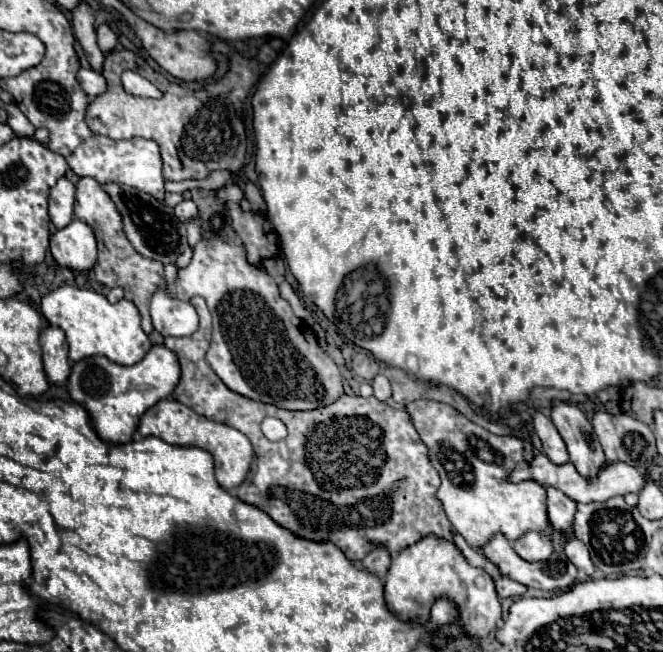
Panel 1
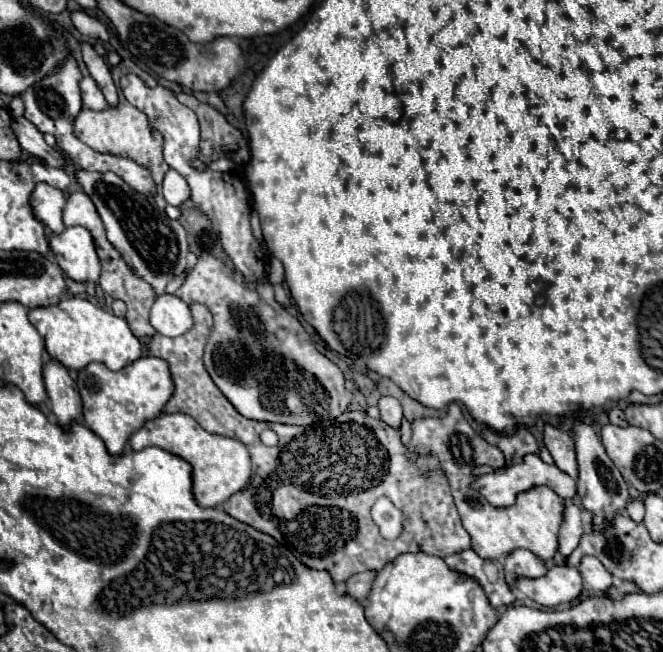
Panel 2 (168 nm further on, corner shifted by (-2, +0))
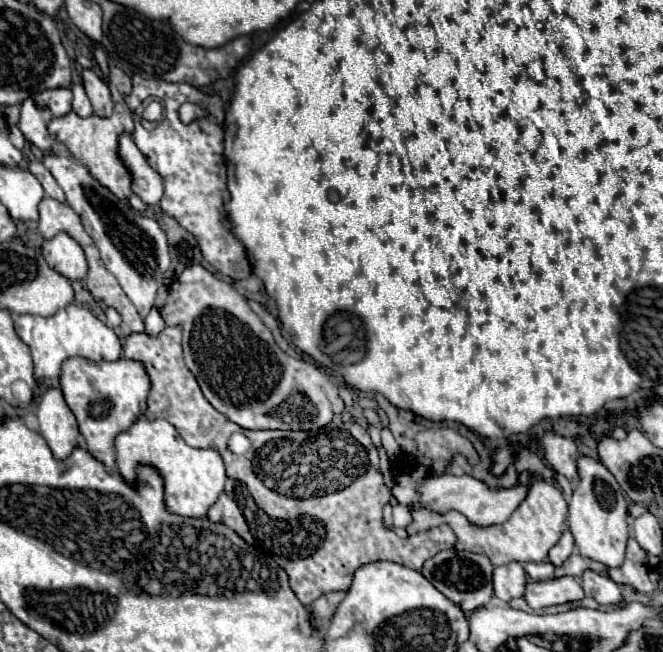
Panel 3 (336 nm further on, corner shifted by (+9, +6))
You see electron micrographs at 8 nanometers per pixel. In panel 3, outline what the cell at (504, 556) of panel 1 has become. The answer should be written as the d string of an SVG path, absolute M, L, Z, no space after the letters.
M565 575L557 579L547 579L547 581L529 581L525 585L525 601L533 609L549 607L549 605L559 605L567 601L579 601L583 599L583 589L577 577Z

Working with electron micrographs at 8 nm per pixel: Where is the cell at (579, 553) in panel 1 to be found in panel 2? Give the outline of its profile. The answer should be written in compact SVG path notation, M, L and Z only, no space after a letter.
M584 557L580 565L580 575L588 583L590 589L598 593L606 593L612 587L612 575L604 569L604 565L596 557Z

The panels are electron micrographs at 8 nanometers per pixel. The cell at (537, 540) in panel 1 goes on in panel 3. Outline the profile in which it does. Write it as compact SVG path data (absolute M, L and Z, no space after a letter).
M517 561L493 569L493 589L495 589L495 595L503 601L521 597L525 583L527 583L527 573L523 565Z

